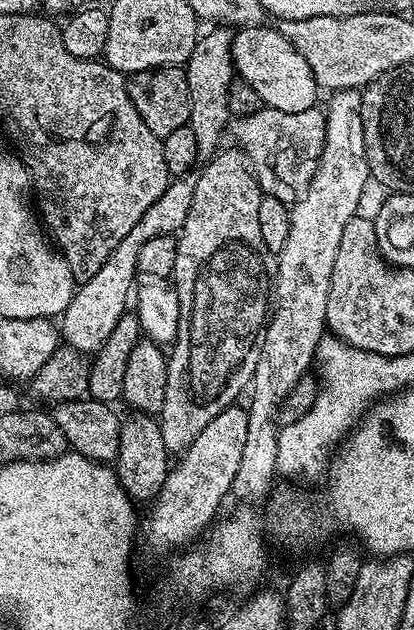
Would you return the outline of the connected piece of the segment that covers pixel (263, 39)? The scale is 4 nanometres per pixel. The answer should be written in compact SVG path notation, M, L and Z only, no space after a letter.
M266 24L249 25L240 28L231 38L231 64L234 72L253 91L257 91L260 102L266 108L276 109L277 111L305 111L306 109L316 108L315 93L317 86L315 76L305 63L305 55L289 43L285 35L281 35L278 28L267 29Z

